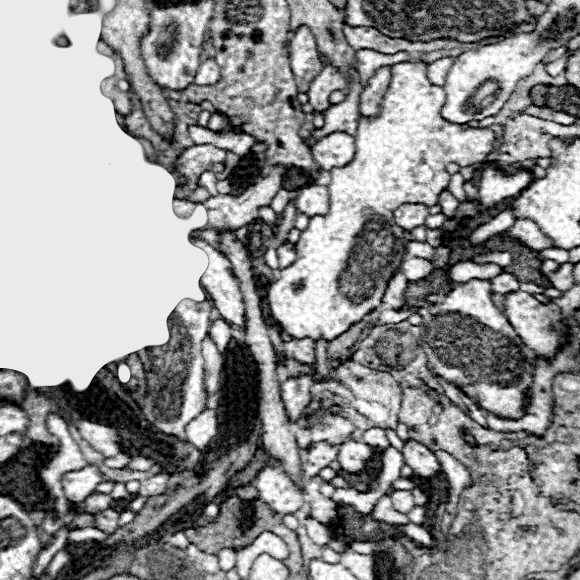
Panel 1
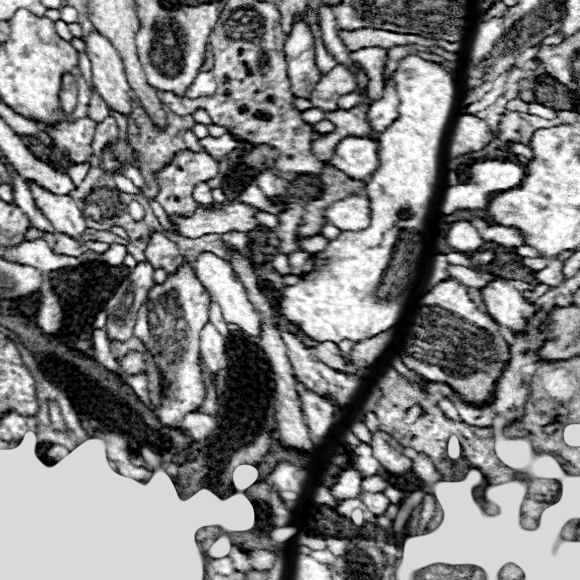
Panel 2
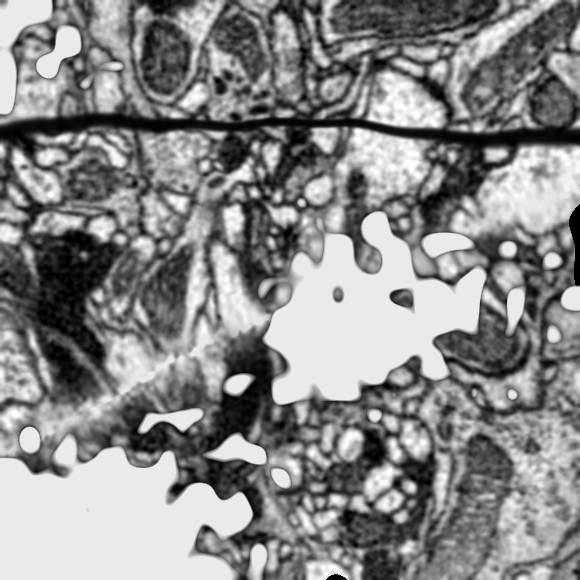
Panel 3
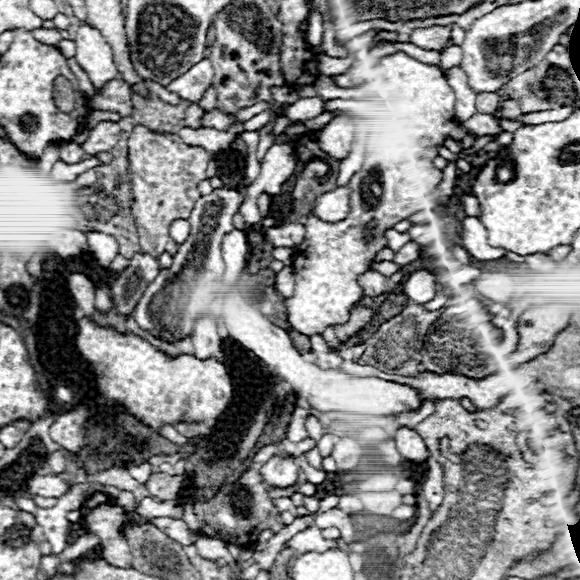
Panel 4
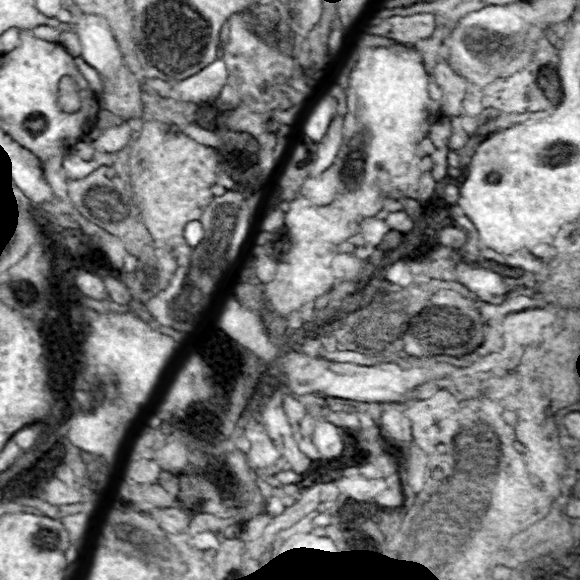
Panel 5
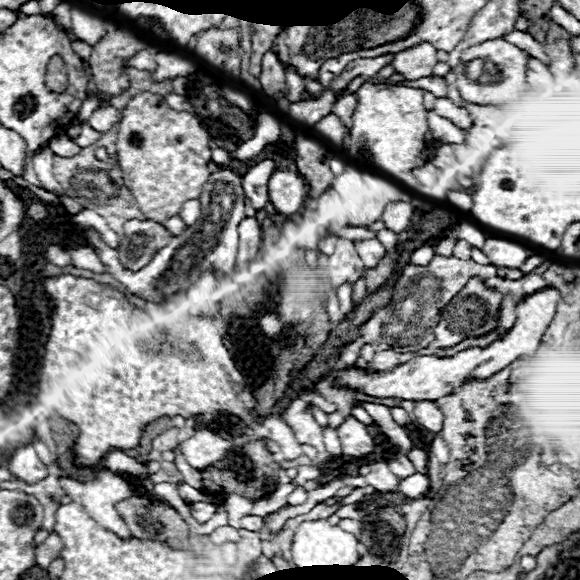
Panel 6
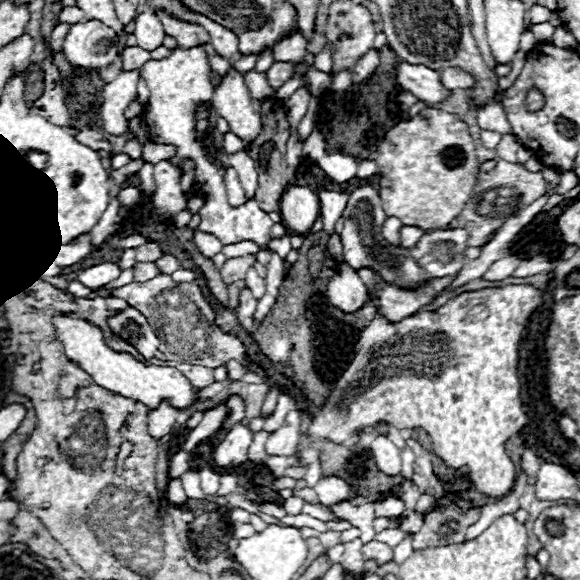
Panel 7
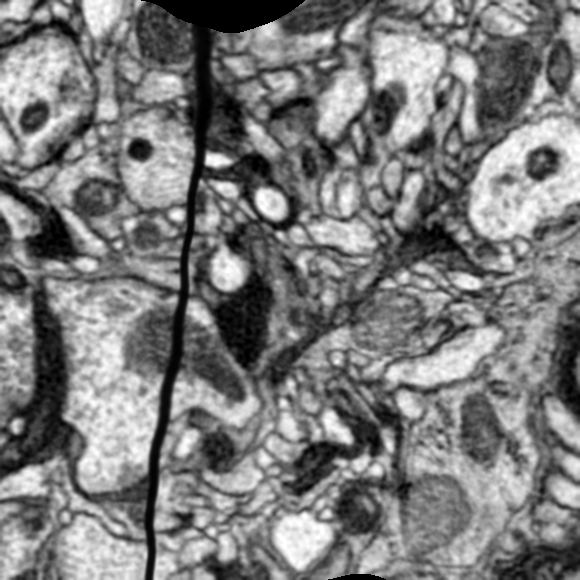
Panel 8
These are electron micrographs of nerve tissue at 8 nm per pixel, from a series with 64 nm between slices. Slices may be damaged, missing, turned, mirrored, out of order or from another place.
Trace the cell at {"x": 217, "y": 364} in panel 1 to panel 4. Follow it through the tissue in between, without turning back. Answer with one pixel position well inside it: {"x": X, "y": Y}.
{"x": 208, "y": 344}

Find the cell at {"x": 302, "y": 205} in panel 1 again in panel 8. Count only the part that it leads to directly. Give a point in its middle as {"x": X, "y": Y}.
{"x": 349, "y": 194}

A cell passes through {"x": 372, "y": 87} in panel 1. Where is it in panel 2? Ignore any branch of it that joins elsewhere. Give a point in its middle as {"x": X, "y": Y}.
{"x": 385, "y": 110}

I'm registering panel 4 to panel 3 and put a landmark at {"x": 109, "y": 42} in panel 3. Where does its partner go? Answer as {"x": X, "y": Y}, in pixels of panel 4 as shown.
{"x": 103, "y": 28}

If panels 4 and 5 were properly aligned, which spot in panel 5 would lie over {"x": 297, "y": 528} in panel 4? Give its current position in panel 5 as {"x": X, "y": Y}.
{"x": 286, "y": 517}

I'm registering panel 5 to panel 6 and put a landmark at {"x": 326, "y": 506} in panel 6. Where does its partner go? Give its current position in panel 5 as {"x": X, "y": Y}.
{"x": 304, "y": 513}

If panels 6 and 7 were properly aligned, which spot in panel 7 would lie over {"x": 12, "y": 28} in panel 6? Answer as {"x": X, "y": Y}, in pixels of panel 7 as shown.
{"x": 577, "y": 55}

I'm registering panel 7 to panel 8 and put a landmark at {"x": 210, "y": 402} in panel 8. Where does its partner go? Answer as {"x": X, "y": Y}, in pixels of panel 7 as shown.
{"x": 366, "y": 413}

